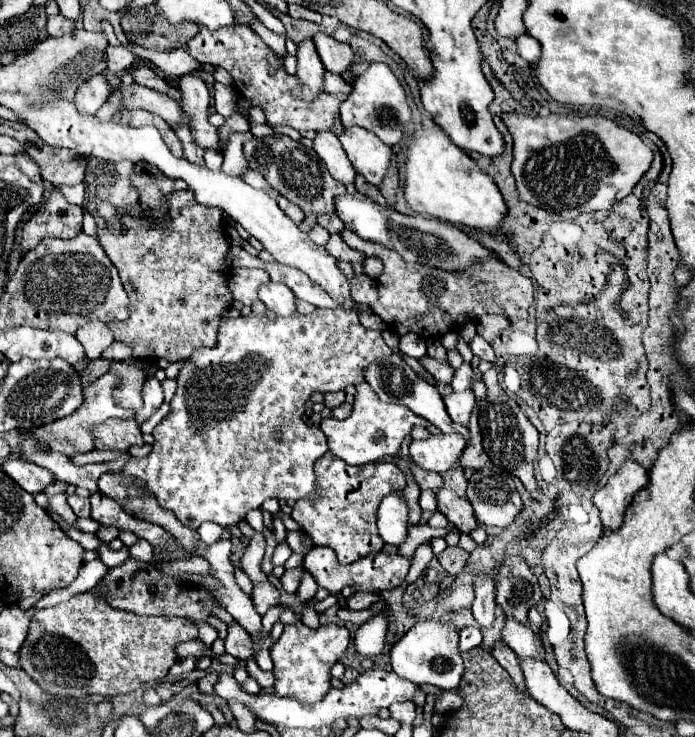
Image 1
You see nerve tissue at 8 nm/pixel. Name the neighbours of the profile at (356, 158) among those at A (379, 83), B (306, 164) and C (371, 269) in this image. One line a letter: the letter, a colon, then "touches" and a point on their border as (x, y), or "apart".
A: touches (373, 133)
B: apart
C: apart

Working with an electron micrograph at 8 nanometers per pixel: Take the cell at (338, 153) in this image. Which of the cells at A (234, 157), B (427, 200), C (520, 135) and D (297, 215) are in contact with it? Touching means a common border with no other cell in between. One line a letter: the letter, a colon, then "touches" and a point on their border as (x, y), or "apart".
A: apart
B: apart
C: apart
D: apart

